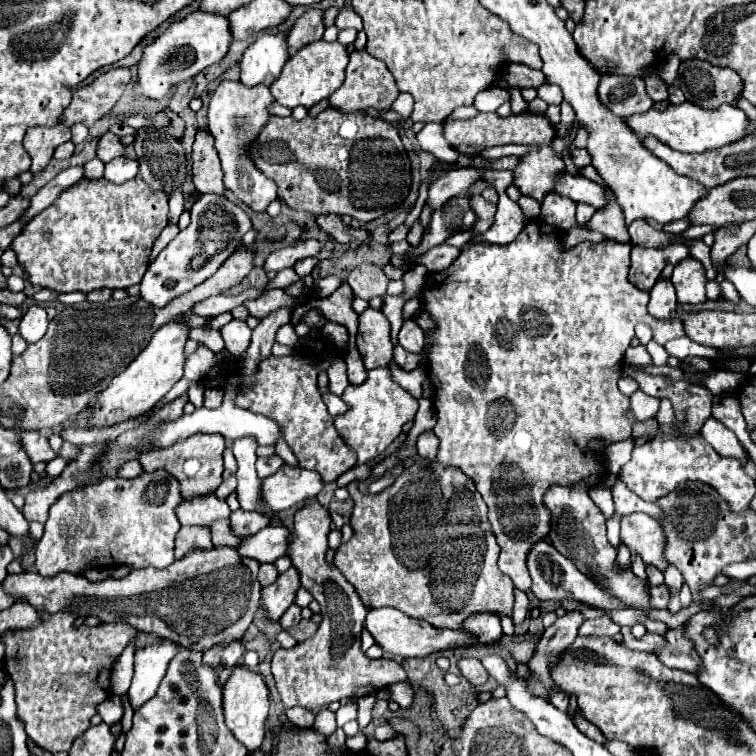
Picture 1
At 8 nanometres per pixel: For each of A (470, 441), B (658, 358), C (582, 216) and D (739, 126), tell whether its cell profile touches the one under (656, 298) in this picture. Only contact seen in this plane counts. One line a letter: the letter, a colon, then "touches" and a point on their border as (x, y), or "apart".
A: touches (655, 315)
B: apart
C: apart
D: apart

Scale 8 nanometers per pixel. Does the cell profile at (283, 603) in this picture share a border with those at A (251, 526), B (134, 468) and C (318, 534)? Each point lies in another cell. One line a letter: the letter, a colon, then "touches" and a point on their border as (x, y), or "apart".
A: apart
B: apart
C: touches (299, 574)

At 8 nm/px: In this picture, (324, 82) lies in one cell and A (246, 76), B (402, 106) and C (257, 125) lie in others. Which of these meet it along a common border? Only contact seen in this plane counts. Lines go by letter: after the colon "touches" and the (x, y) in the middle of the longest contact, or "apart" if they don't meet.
A: touches (281, 70)
B: apart
C: touches (272, 94)

